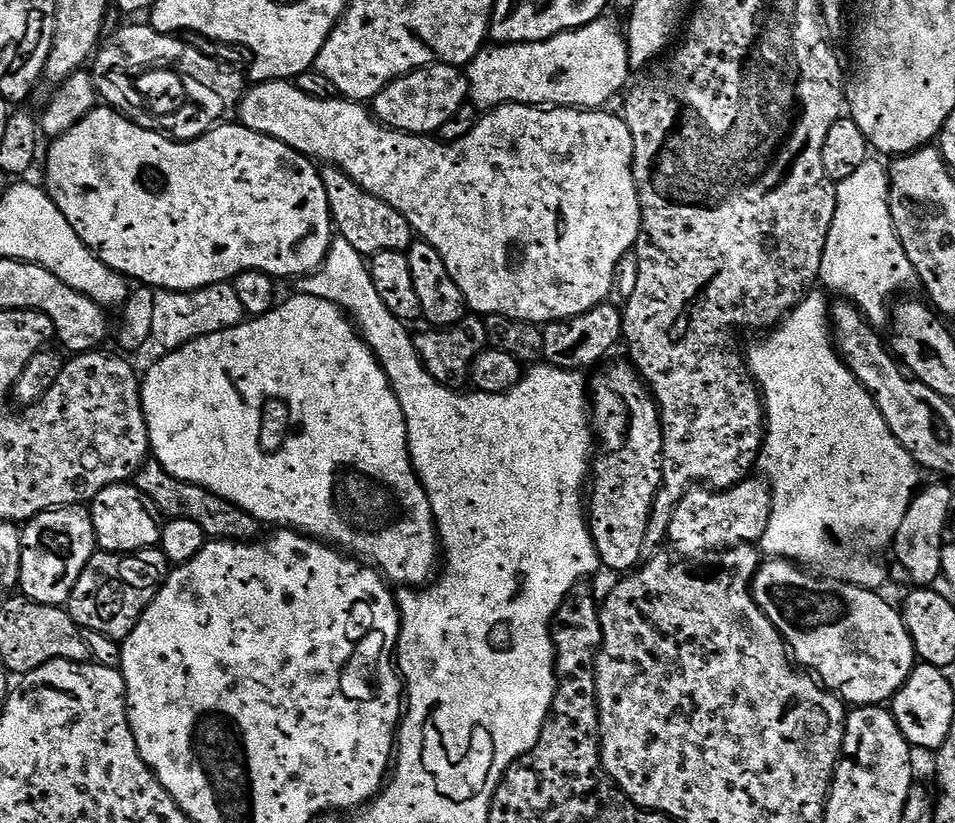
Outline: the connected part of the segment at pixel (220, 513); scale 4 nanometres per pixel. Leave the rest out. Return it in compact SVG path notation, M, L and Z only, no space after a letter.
M155 462L147 463L134 478L135 487L148 495L148 499L156 505L161 513L165 512L168 518L183 518L193 520L204 527L205 537L213 540L231 542L231 540L248 540L252 542L262 531L260 521L246 514L238 506L234 506L228 500L223 500L215 492L208 492L197 484L187 484L171 474Z

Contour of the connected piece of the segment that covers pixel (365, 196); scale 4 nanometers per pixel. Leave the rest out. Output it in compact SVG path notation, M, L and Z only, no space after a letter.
M325 167L321 171L320 177L326 186L326 198L332 211L332 222L339 239L350 242L350 246L354 246L354 250L358 250L365 258L374 257L380 252L408 252L414 243L414 233L411 226L408 225L408 219L401 212L394 210L362 186L355 184L340 168Z

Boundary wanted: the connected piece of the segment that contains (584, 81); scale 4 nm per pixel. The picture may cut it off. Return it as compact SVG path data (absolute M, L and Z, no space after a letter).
M608 18L590 22L570 32L560 32L549 40L533 44L502 44L493 47L493 52L481 50L472 63L467 65L468 94L471 103L476 103L480 110L499 108L502 104L531 104L533 106L559 106L562 108L582 108L600 110L611 96L625 91L624 83L628 80L630 53L623 35L616 33Z

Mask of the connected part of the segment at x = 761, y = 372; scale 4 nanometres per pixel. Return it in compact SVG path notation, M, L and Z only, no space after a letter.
M812 290L805 295L804 299L792 309L791 313L784 317L775 328L767 333L768 336L761 339L754 346L748 357L746 357L747 367L750 369L750 376L753 381L765 393L772 392L772 416L770 412L770 431L765 435L763 441L762 455L759 457L758 468L768 475L767 483L771 489L771 514L768 526L762 539L762 548L765 553L772 556L782 556L792 559L792 562L806 563L806 566L820 566L822 570L833 572L839 579L844 579L851 584L866 587L873 590L879 589L883 584L886 572L890 572L894 567L899 567L900 535L904 532L904 526L909 525L910 513L914 508L914 497L921 487L921 469L918 467L914 457L910 455L900 445L898 438L887 425L886 418L879 412L875 399L871 393L864 388L859 378L852 373L852 369L844 363L835 343L834 333L830 327L830 300L823 291Z

